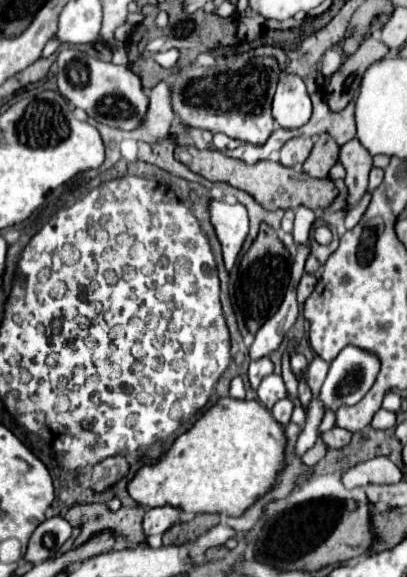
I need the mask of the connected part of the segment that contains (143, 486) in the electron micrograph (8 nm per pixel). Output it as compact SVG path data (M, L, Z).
M230 396L220 398L186 434L176 438L168 454L154 466L142 466L134 480L128 484L128 493L140 506L172 506L180 508L184 516L194 514L228 514L242 516L256 500L276 486L278 474L286 468L286 426L280 426L272 418L272 412L256 400L234 400Z

